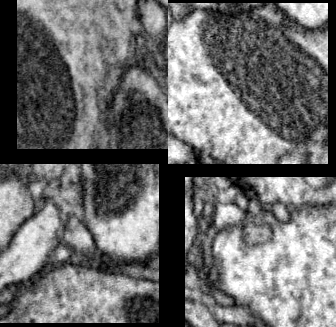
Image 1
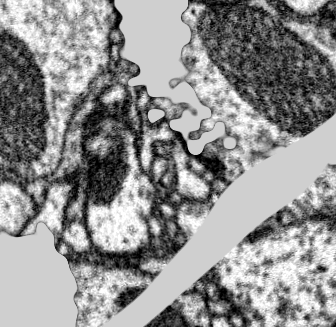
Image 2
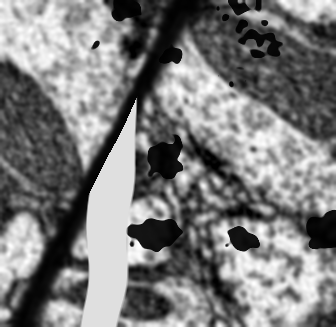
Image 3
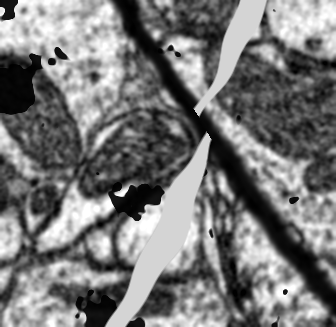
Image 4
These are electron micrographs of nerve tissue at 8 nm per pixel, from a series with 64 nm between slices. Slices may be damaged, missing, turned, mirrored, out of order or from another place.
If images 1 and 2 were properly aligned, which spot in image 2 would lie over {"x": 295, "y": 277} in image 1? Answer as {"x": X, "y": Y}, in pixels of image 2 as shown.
{"x": 286, "y": 271}

